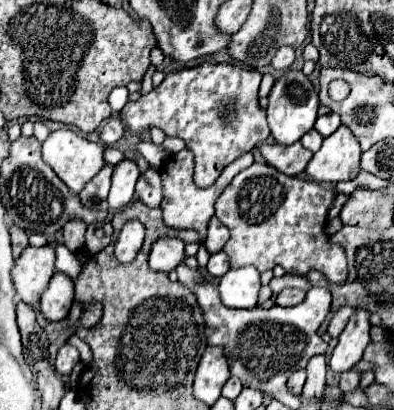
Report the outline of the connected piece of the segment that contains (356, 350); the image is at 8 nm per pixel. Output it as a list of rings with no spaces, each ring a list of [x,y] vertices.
[[[356,309],[350,317],[346,329],[338,337],[338,345],[330,357],[330,369],[334,373],[344,373],[352,369],[370,343],[370,313],[368,309]]]

